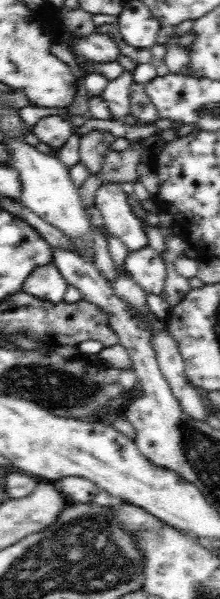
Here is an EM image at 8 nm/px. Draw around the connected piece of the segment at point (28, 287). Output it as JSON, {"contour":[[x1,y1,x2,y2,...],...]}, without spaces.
{"contour":[[45,264,30,272,23,282,21,291,57,303,64,301,64,293,68,285,55,264]]}

